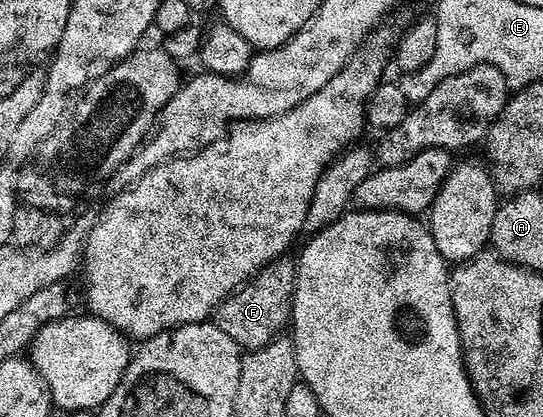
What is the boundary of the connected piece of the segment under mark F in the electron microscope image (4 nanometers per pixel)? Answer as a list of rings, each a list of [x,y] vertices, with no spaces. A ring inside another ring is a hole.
[[[282,257],[268,263],[252,279],[242,283],[227,296],[215,312],[215,322],[227,337],[231,337],[246,352],[259,349],[278,338],[290,326],[293,313],[293,294],[297,280],[297,265],[292,258]]]

